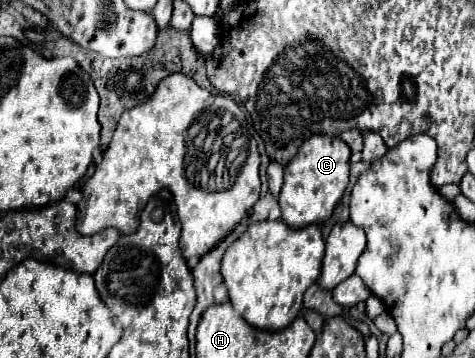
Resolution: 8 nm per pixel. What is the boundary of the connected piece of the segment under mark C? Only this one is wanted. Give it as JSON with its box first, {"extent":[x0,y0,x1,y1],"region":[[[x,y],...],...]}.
{"extent":[279,135,351,229],"region":[[[313,135],[299,147],[297,155],[285,165],[285,183],[279,193],[281,217],[289,227],[301,229],[331,217],[345,187],[349,185],[349,157],[351,149],[339,137]]]}

